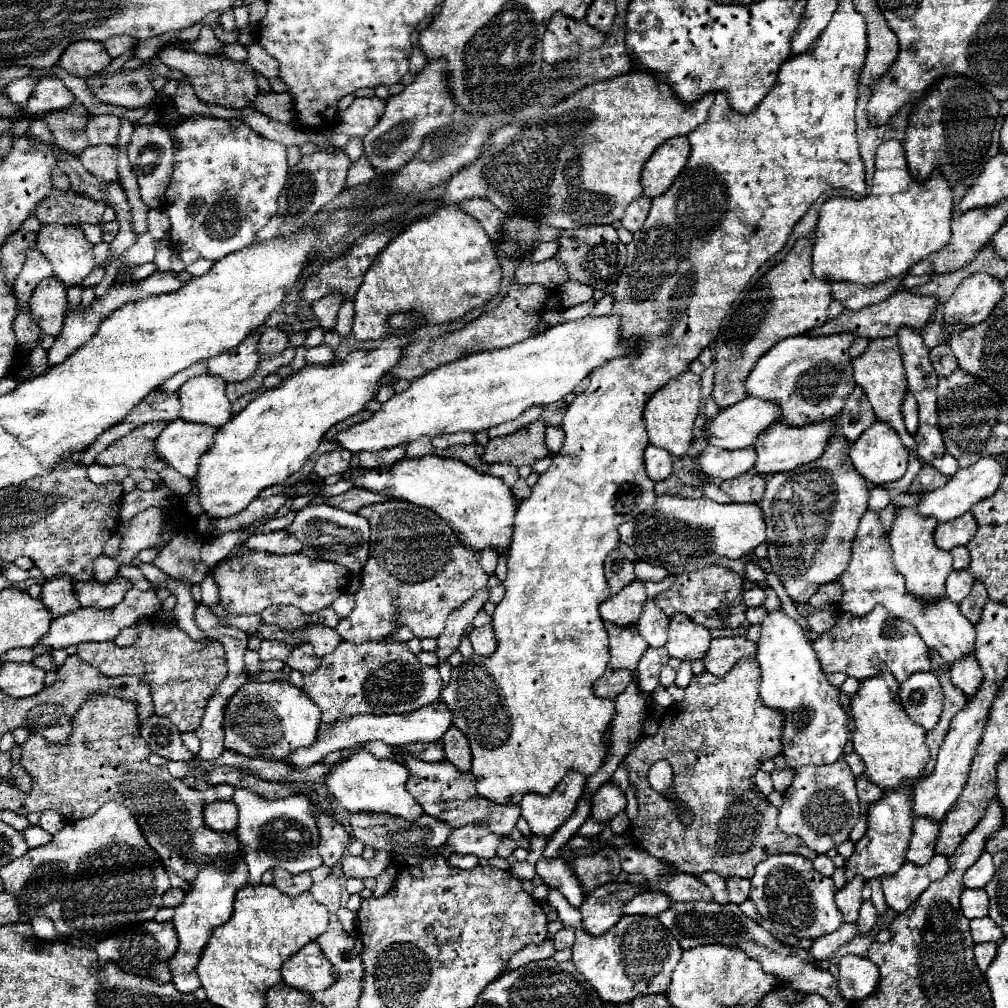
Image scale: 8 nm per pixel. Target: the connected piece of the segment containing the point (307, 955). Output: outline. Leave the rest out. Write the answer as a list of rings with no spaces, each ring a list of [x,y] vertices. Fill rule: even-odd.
[[[316,942],[306,944],[282,964],[282,982],[298,988],[300,992],[326,990],[336,980],[332,964],[322,956]]]

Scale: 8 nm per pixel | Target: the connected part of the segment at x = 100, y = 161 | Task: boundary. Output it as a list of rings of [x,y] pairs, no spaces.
[[[88,146],[80,160],[88,172],[100,180],[118,180],[118,146]]]

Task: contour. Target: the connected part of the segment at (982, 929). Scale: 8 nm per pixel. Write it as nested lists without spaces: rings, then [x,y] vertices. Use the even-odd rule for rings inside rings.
[[[990,916],[972,918],[970,920],[970,932],[972,932],[972,938],[976,944],[1000,942],[1004,938],[1002,928],[998,928],[998,924],[994,924],[994,920],[990,920]]]

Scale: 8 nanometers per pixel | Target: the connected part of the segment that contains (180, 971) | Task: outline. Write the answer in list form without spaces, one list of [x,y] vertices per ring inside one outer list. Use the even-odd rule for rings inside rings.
[[[242,850],[238,852],[238,860],[230,864],[230,868],[218,868],[216,864],[202,864],[198,870],[196,880],[190,884],[190,890],[184,896],[184,902],[174,912],[174,928],[178,932],[178,950],[168,960],[168,968],[172,972],[172,984],[184,992],[194,994],[200,988],[200,980],[196,974],[196,964],[206,940],[210,938],[212,930],[224,924],[232,916],[234,894],[238,888],[246,884],[246,862],[242,860]]]

